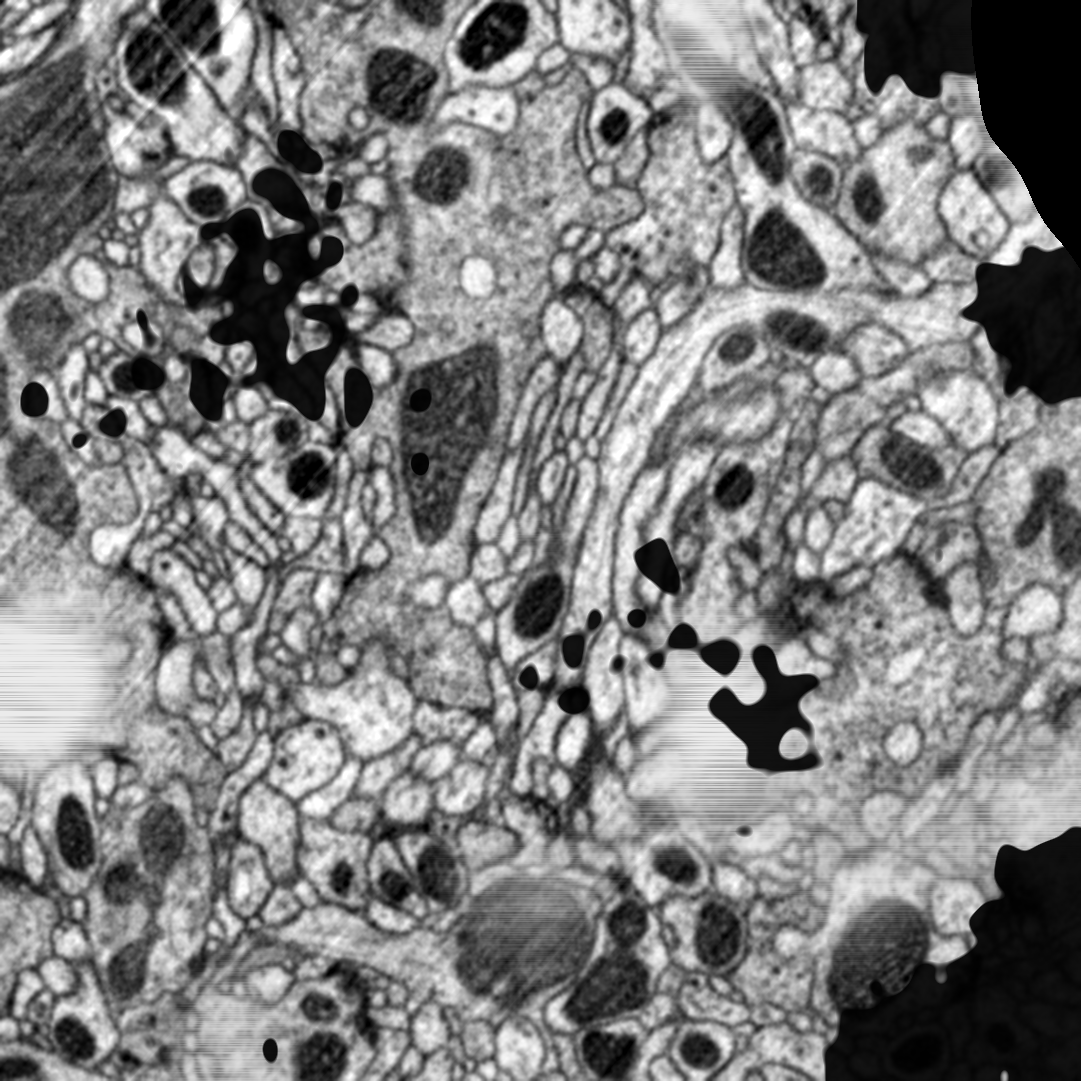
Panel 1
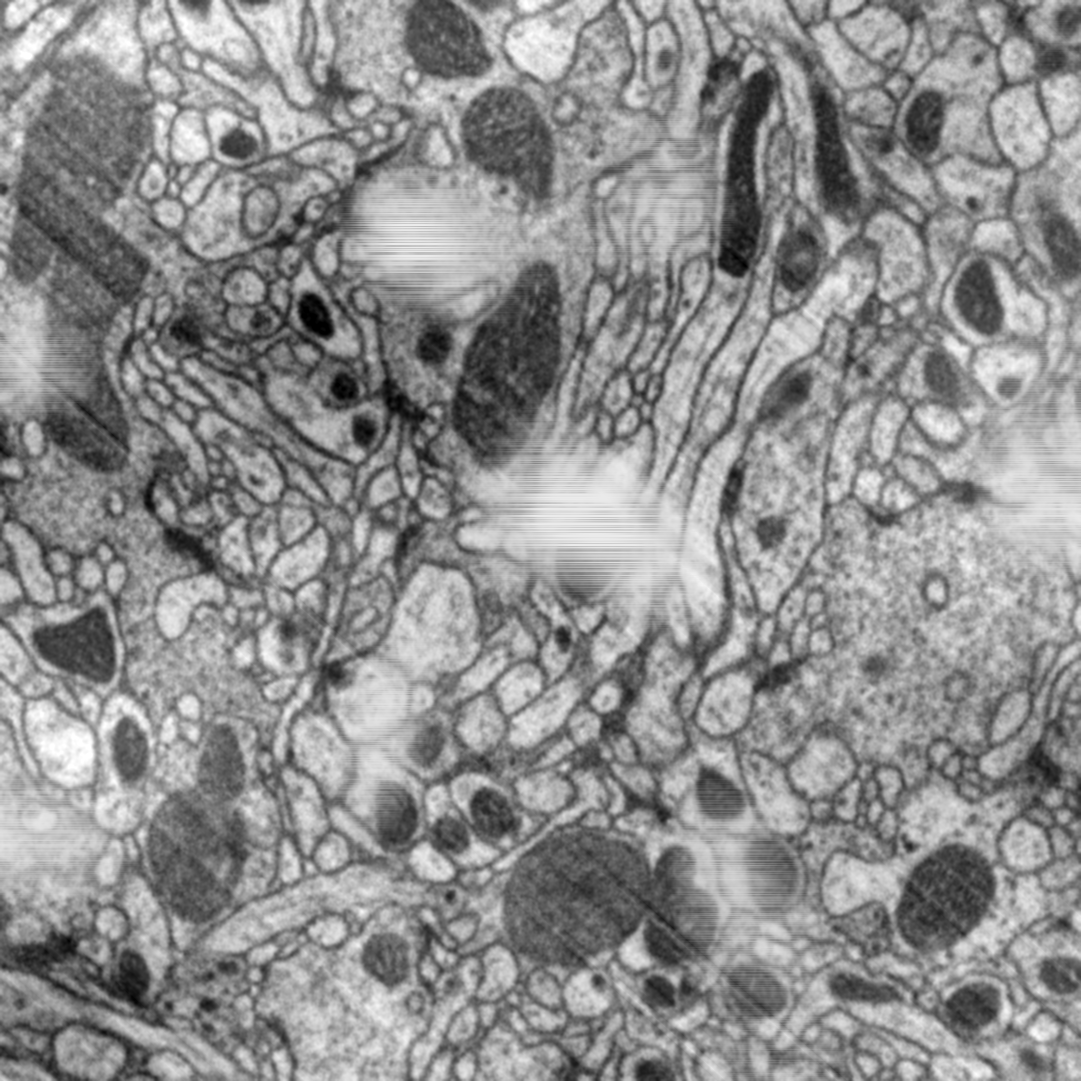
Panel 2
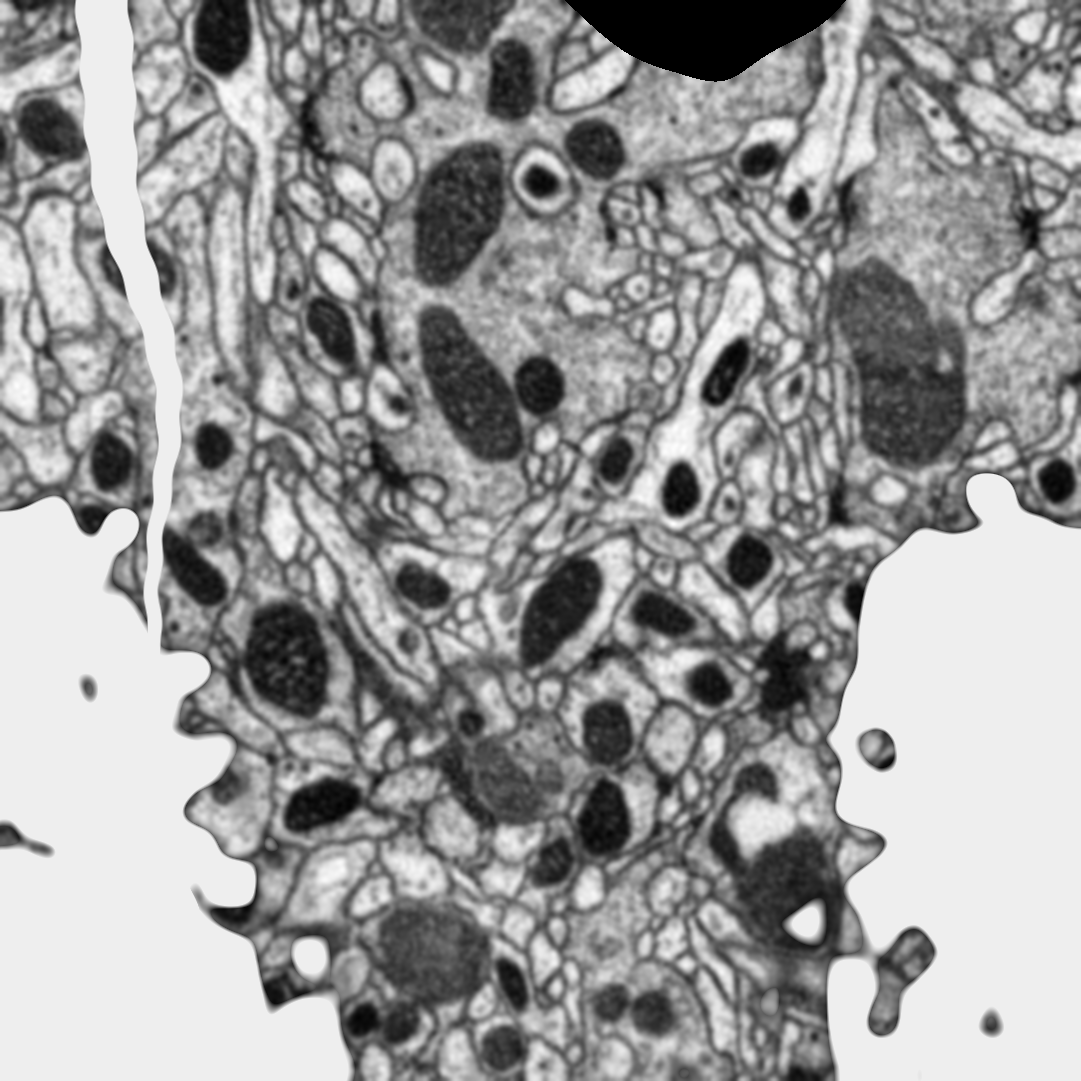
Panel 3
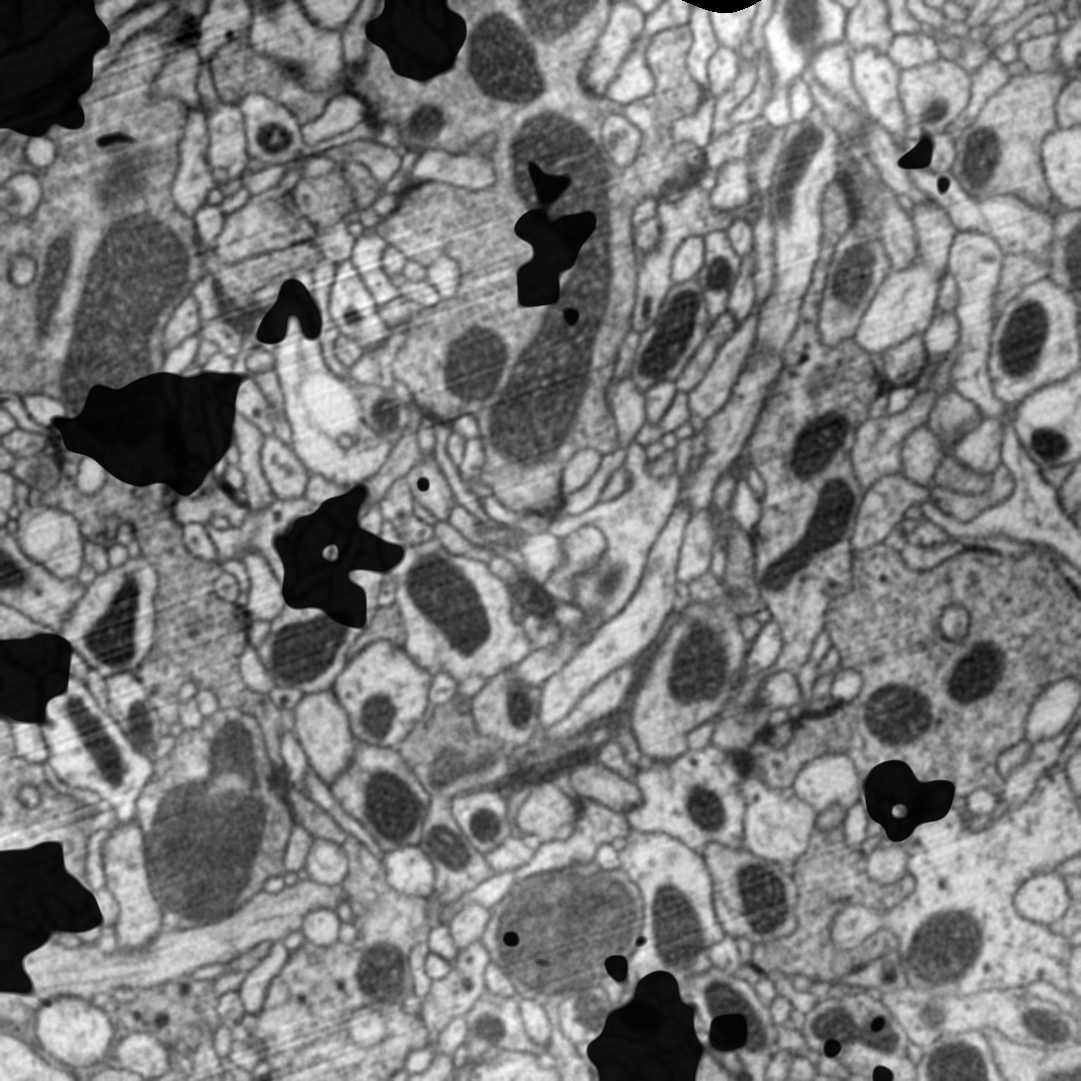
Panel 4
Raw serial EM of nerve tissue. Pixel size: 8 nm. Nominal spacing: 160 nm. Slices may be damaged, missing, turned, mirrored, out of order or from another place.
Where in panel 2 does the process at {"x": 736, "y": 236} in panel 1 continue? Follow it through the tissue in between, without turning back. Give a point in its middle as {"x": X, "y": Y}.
{"x": 713, "y": 411}

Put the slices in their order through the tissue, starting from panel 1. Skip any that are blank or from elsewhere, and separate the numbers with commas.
1, 2, 4, 3

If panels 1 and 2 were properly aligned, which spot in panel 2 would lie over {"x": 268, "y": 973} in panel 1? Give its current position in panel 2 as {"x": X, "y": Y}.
{"x": 329, "y": 927}

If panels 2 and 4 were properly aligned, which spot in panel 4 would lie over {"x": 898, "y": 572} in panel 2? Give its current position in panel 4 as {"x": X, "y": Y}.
{"x": 917, "y": 626}

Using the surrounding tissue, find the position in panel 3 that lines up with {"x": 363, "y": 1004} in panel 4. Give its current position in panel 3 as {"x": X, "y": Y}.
{"x": 621, "y": 1035}

